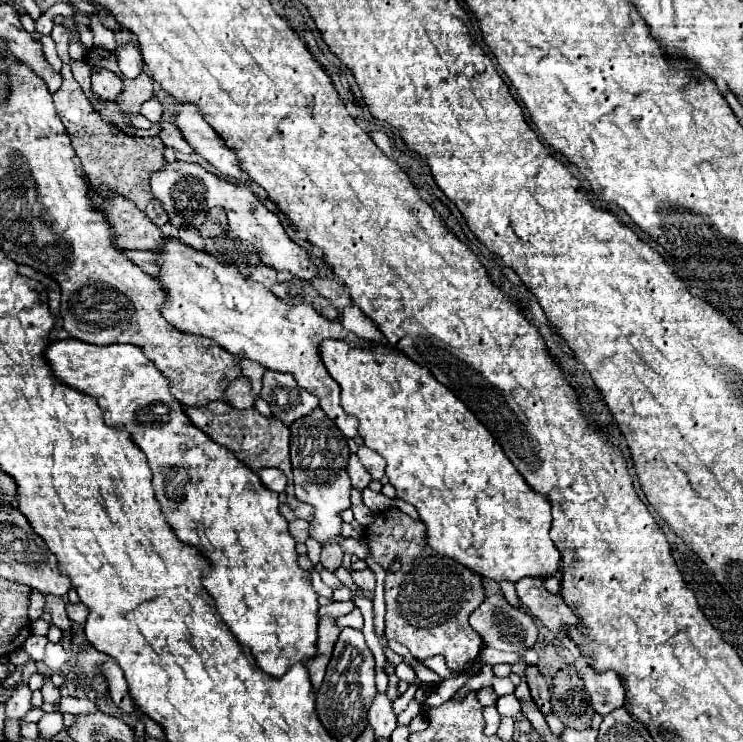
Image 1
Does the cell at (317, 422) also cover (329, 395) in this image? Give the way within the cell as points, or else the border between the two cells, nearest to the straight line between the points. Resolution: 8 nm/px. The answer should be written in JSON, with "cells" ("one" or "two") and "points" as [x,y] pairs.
{"cells":"two","points":[[320,407],[348,439]]}

